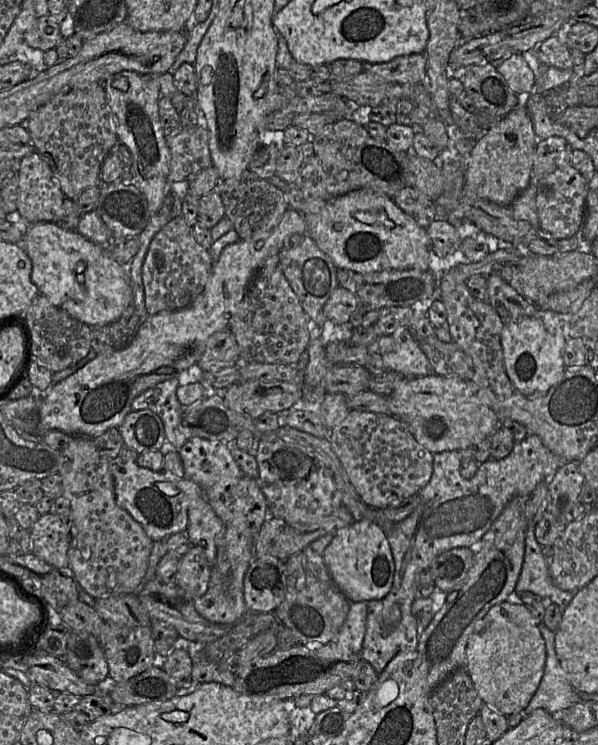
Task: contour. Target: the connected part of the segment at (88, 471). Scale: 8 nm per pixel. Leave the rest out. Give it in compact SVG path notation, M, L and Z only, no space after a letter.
M73 436L67 447L60 451L60 468L63 495L70 501L72 538L69 547L69 566L83 589L96 599L138 591L148 566L154 541L131 515L120 508L115 500L112 461L96 448L93 438Z

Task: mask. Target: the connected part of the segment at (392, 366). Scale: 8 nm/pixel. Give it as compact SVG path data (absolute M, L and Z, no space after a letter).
M398 327L392 334L379 337L375 350L382 356L389 371L405 377L427 376L432 372L429 360L407 327Z

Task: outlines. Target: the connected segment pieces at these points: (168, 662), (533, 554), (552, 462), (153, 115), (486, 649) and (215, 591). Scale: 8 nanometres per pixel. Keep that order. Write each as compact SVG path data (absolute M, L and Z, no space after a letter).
M174 648L166 657L163 669L179 689L177 695L193 692L198 682L193 680L192 660L189 653L181 648Z
M535 526L527 527L525 537L525 554L515 592L532 592L547 602L556 604L565 610L575 593L556 587L549 574L549 565L542 553L542 546L536 540Z
M534 434L515 442L512 451L505 458L489 459L479 464L476 474L470 479L463 478L460 473L461 457L457 450L433 454L432 476L428 484L418 492L418 506L404 520L394 523L386 531L395 561L394 582L384 598L368 601L361 658L368 661L379 674L398 653L416 650L419 638L418 619L412 614L412 604L419 596L418 577L421 571L429 569L433 561L448 550L461 547L474 550L513 498L528 497L540 482L548 481L564 463L566 462L552 453Z
M125 70L108 77L103 82L103 88L118 141L129 149L132 157L134 184L143 192L148 209L154 214L169 195L170 161L167 136L158 113L160 90L157 77L153 74Z
M504 601L493 606L468 639L465 669L480 698L509 716L523 711L536 693L546 664L546 645L529 609Z
M193 437L178 450L178 454L184 466L184 477L202 488L203 495L223 523L207 591L194 599L194 607L208 621L234 626L251 613L244 602L243 580L255 558L253 548L256 537L269 517L267 500L258 480L240 469L226 444Z

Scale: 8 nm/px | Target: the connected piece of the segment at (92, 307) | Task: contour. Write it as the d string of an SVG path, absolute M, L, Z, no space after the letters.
M54 222L32 223L26 229L22 246L31 260L31 280L39 294L78 321L91 327L106 325L118 320L132 303L133 291L127 265L115 261L101 245L88 240L76 230L65 229Z

